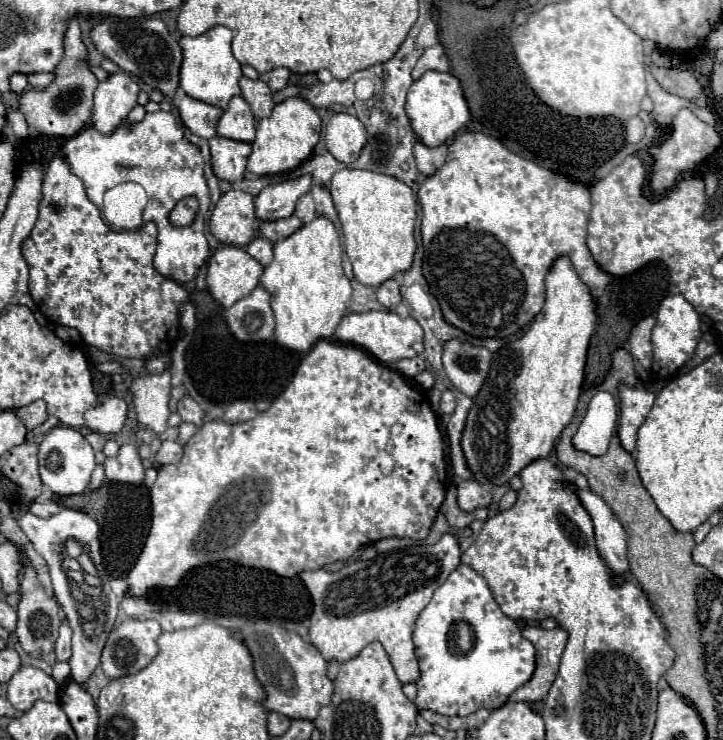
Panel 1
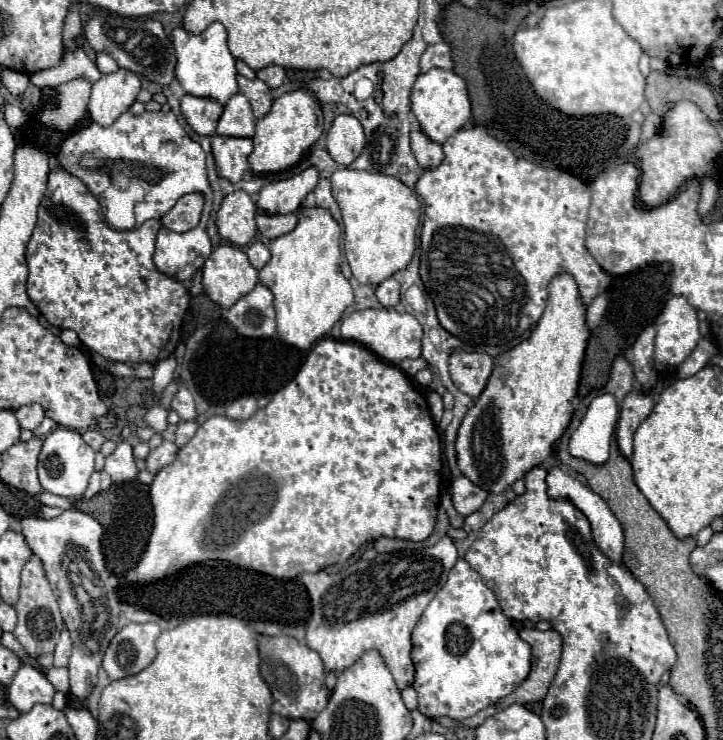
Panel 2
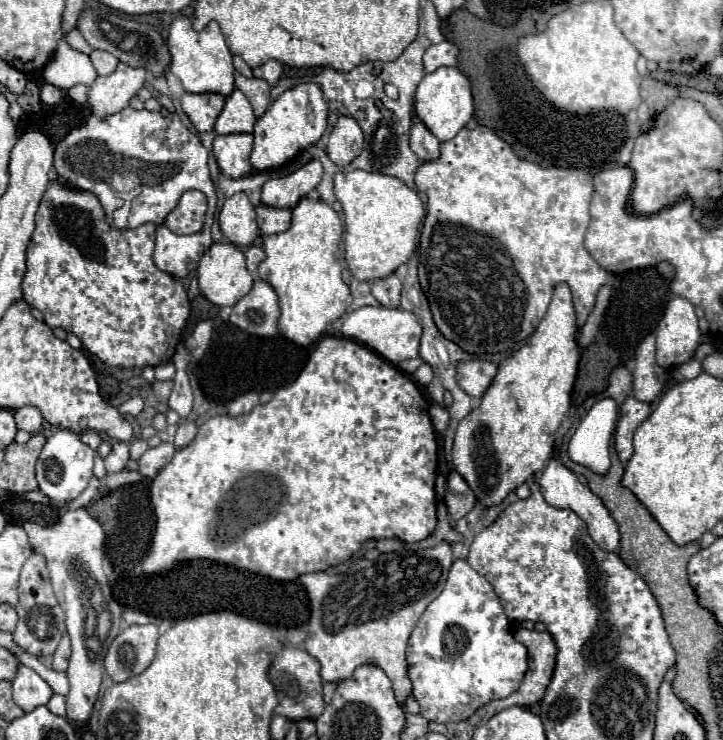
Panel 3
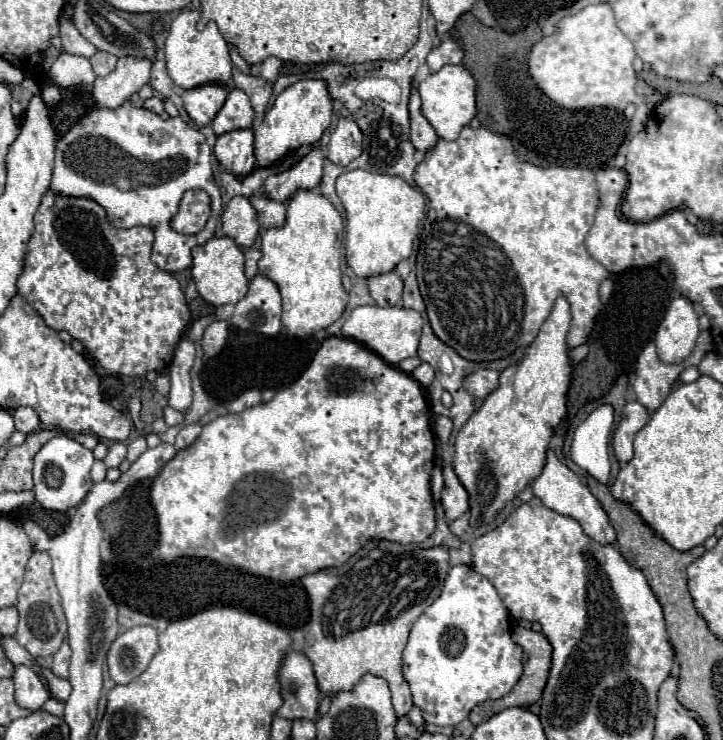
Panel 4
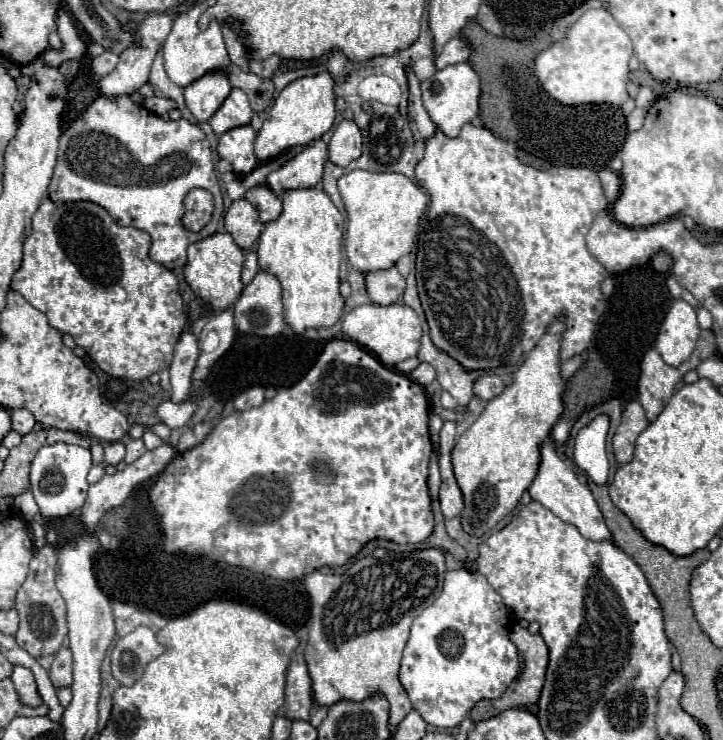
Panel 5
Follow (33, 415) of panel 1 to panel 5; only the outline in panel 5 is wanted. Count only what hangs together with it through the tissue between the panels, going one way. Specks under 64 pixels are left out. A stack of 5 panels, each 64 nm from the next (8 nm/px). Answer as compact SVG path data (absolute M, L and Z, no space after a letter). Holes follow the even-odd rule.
M26 408L12 410L10 418L12 418L12 430L16 430L16 432L22 434L22 436L28 434L30 430L34 430L34 426L36 426L36 418L34 418L32 412L26 410Z

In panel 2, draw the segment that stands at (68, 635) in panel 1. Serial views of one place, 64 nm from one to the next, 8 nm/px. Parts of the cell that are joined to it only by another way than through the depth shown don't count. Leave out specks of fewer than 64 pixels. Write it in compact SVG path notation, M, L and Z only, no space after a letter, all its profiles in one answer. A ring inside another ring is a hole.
M64 628L60 634L60 640L56 644L56 650L54 650L54 666L66 666L70 654L72 654L72 648L74 648L74 644L70 640L70 634Z

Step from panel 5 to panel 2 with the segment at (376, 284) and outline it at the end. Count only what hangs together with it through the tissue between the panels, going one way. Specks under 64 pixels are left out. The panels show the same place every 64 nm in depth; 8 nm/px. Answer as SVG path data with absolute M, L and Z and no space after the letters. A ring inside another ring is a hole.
M388 278L376 286L376 298L384 308L394 308L400 302L400 284L396 278Z

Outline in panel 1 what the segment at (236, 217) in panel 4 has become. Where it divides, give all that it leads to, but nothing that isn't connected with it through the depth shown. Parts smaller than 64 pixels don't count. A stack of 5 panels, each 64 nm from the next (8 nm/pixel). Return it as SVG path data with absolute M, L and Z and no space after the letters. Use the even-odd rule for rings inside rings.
M228 190L220 196L210 216L210 232L222 244L246 246L256 226L254 198L242 190Z

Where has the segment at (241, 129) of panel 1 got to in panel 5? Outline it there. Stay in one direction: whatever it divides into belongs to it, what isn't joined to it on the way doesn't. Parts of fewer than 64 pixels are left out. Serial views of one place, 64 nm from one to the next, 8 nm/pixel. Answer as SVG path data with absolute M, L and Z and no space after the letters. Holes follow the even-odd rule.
M232 88L230 96L224 100L224 104L216 110L216 114L210 118L210 126L216 134L224 134L232 128L250 124L252 108L248 104L248 96L240 88Z

